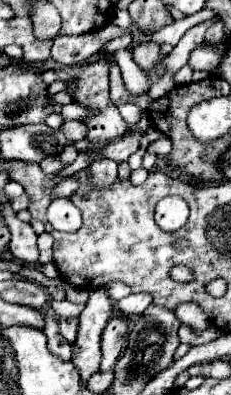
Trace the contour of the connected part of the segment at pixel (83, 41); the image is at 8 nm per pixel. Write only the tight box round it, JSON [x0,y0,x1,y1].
[52,23,132,65]

